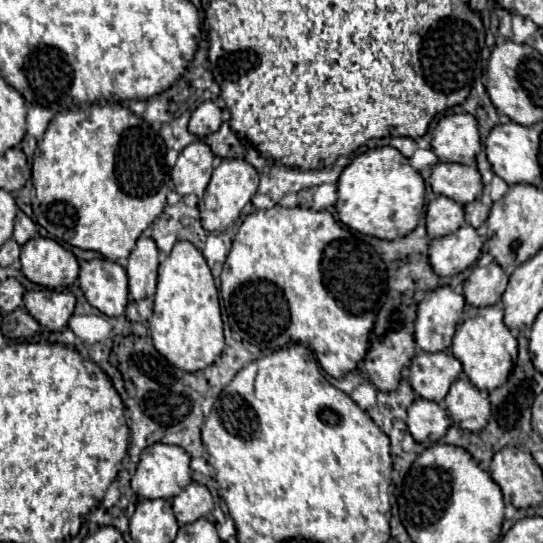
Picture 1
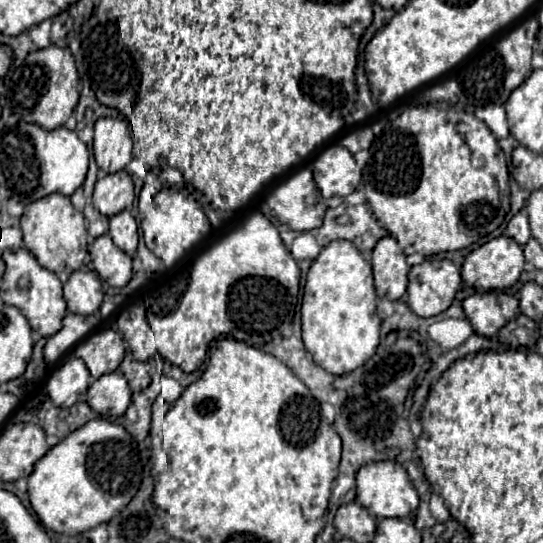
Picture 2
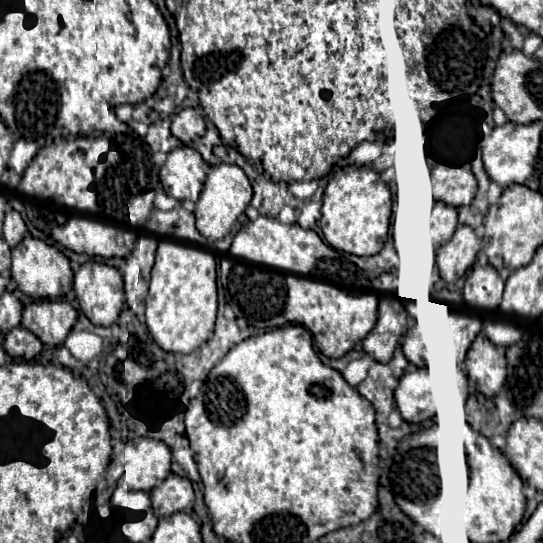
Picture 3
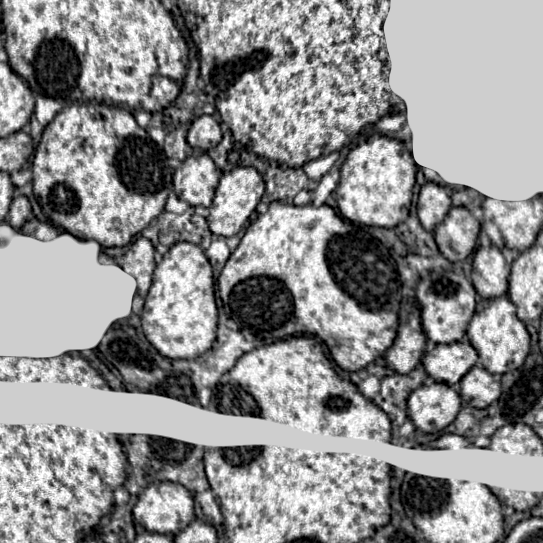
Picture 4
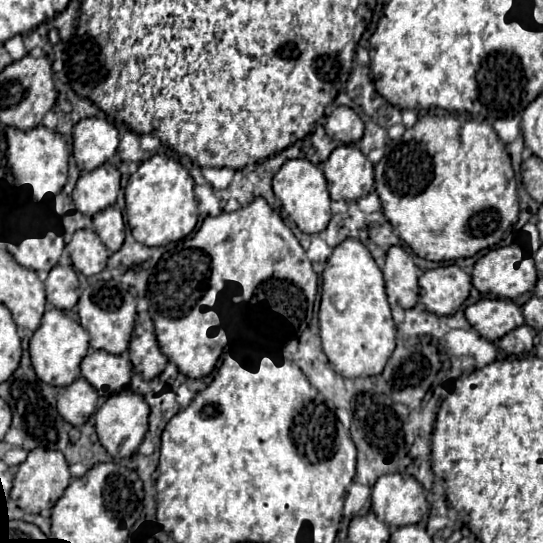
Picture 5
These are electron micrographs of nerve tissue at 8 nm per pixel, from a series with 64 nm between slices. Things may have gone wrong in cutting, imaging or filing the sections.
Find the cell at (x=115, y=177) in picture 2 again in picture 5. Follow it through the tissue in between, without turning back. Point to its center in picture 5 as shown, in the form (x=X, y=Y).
(x=96, y=190)

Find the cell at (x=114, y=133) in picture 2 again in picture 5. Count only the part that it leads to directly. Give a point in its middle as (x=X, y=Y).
(x=94, y=140)

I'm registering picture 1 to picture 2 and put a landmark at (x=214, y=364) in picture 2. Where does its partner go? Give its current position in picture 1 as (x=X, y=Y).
(x=313, y=373)

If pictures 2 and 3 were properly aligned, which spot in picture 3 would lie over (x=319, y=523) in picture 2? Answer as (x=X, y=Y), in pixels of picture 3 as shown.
(x=209, y=495)

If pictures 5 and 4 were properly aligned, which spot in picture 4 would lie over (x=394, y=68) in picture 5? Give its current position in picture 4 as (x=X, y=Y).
(x=158, y=76)

